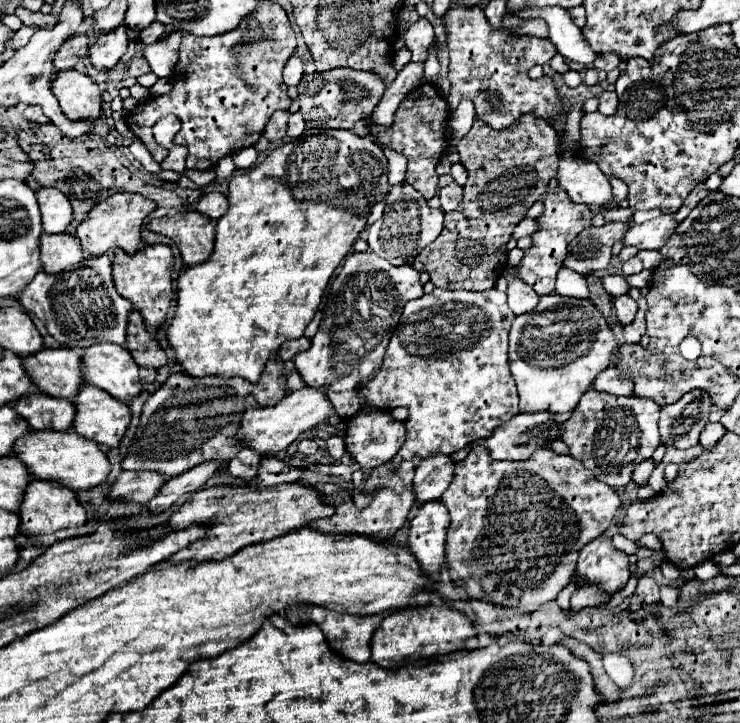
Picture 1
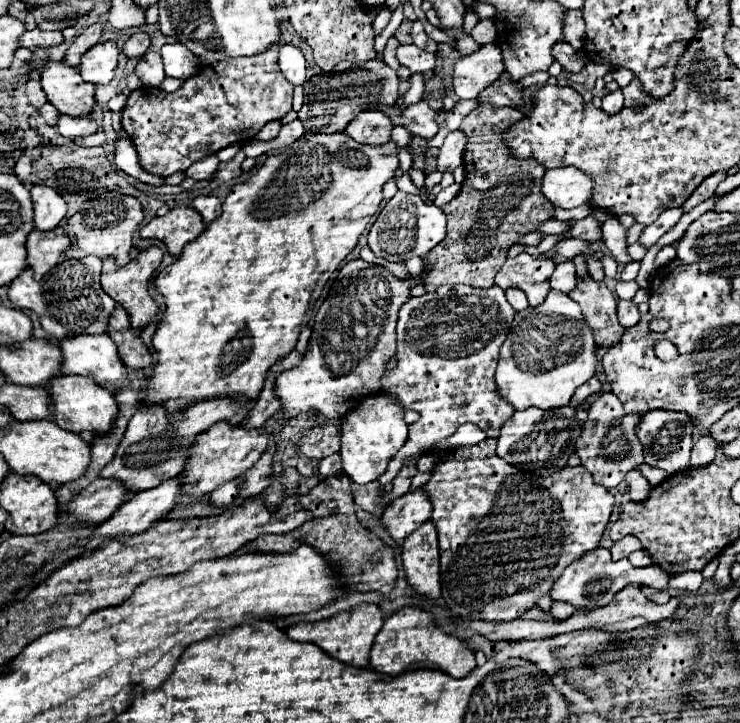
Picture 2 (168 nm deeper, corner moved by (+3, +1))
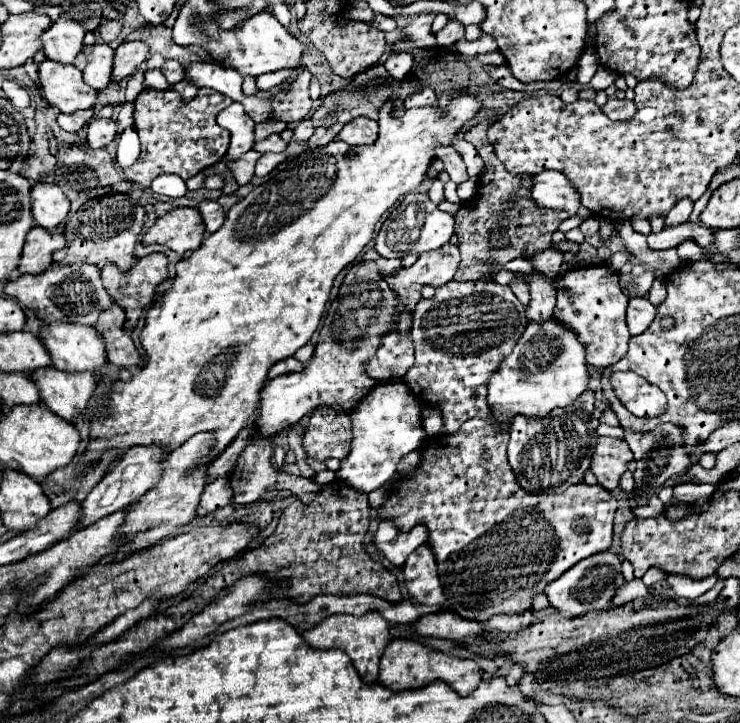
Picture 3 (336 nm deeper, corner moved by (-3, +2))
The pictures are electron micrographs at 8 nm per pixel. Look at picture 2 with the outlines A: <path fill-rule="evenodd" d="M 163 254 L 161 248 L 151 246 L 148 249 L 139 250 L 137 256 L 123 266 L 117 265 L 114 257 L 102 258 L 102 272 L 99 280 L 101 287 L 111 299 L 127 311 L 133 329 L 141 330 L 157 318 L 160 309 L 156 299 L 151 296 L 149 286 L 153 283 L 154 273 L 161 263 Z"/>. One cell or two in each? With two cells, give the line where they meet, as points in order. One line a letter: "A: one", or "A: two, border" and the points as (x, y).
A: one

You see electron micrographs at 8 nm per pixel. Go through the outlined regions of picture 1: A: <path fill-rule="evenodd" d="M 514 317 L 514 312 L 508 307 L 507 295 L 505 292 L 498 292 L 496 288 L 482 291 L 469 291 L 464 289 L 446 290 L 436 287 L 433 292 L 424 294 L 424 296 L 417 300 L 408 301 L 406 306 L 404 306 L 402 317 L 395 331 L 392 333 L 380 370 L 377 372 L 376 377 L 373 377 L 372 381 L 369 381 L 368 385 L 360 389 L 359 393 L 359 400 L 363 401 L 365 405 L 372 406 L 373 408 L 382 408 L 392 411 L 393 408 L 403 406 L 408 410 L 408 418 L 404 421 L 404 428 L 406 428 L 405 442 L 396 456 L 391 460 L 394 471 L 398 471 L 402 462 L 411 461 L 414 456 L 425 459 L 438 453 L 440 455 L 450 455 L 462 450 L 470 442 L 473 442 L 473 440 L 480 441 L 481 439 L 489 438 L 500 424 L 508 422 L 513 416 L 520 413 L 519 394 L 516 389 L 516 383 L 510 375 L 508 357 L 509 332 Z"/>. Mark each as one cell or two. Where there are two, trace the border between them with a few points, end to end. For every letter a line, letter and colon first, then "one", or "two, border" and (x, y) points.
A: one

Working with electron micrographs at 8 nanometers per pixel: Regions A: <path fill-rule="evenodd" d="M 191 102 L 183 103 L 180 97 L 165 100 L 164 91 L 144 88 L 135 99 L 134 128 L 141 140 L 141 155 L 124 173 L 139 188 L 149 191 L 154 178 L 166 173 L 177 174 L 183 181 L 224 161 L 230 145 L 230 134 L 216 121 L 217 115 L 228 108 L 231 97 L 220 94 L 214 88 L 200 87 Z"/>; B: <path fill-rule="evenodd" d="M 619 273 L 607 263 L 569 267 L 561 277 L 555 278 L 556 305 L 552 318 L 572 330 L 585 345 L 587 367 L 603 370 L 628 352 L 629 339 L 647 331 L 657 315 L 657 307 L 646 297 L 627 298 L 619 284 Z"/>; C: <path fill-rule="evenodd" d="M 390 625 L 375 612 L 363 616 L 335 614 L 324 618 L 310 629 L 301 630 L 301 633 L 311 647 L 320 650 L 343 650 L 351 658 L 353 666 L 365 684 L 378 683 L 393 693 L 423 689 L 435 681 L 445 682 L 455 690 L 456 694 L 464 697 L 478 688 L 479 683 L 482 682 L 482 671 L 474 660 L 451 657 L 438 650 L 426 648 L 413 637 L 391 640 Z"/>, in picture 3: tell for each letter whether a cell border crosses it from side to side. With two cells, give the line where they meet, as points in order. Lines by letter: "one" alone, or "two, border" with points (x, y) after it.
A: one
B: two, border (630, 299), (627, 302), (625, 311), (625, 323), (631, 336)
C: two, border (391, 640), (380, 657), (378, 682)

